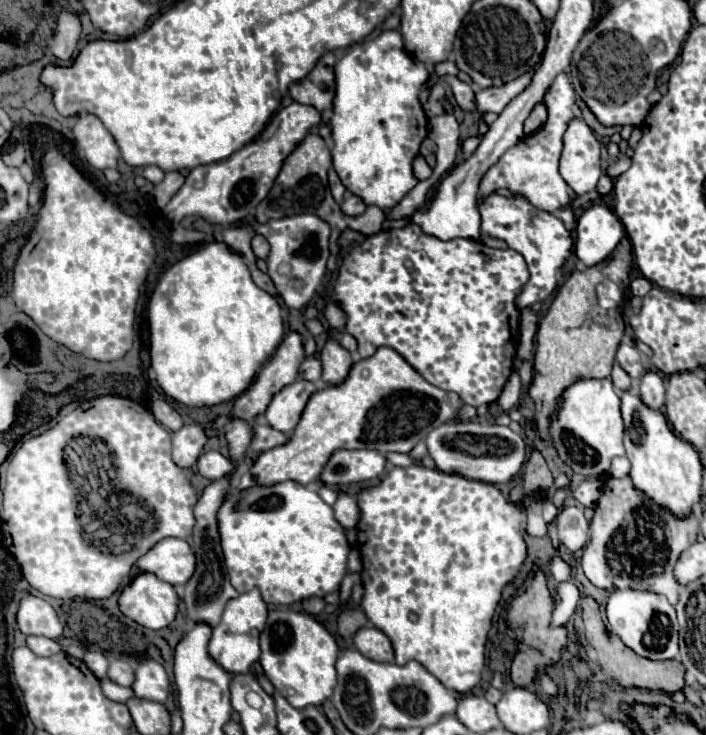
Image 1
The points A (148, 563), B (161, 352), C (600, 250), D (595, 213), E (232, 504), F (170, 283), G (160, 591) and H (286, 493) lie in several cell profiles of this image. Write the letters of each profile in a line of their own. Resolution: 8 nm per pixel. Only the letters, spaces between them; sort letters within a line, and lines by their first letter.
A
B F
C D
E H
G

